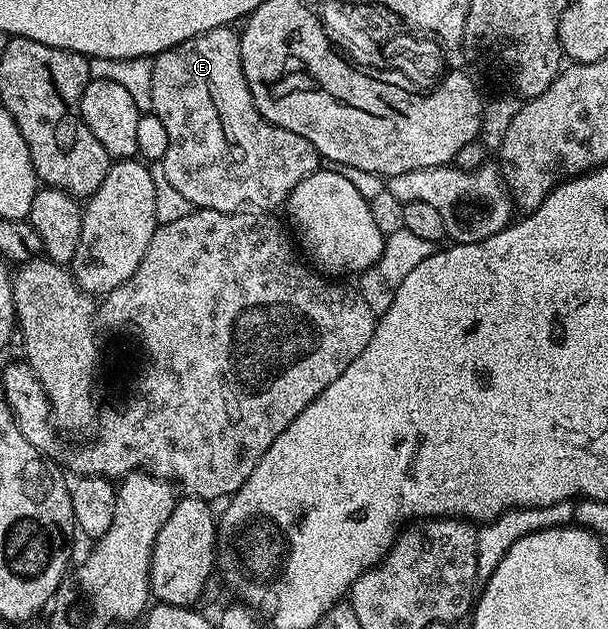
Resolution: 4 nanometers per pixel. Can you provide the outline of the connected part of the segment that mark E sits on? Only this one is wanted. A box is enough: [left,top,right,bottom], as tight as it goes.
[150,28,320,213]

